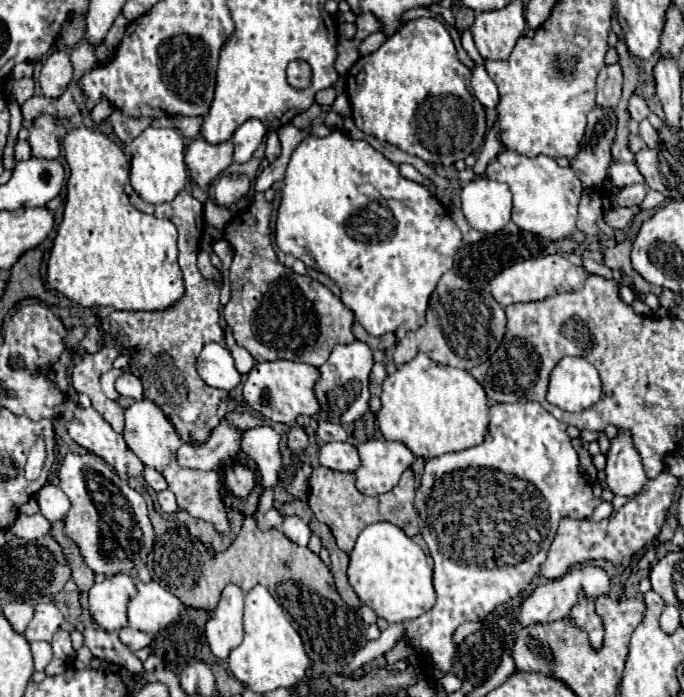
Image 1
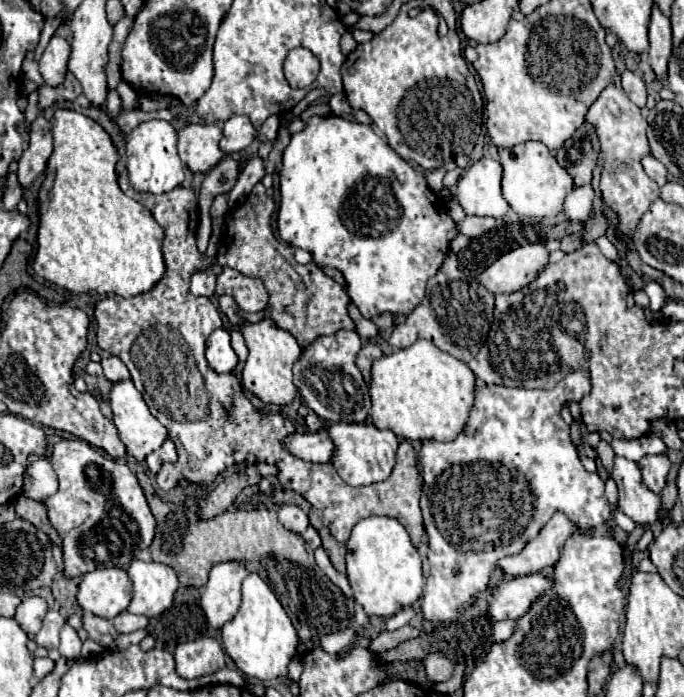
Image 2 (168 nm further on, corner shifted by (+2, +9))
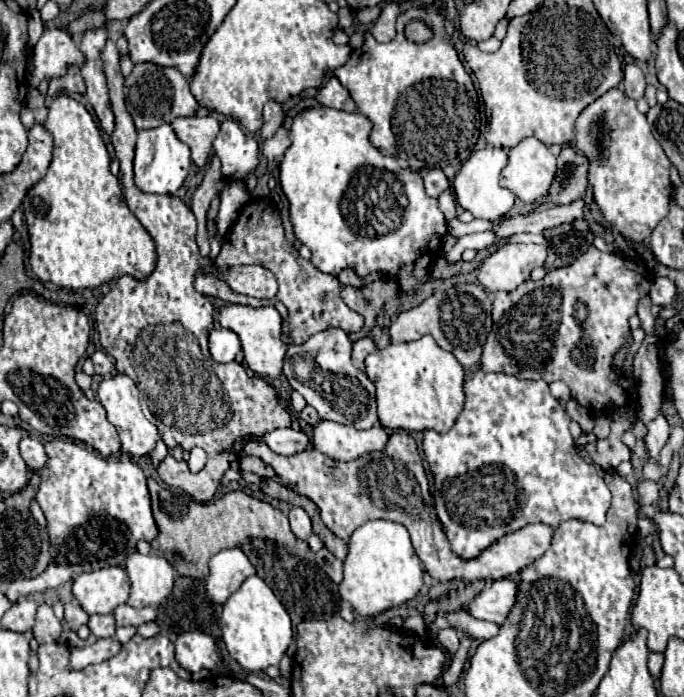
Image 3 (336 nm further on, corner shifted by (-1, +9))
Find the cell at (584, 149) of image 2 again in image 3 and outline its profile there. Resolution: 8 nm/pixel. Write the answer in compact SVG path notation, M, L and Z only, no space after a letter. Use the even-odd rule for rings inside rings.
M568 144L558 156L558 172L550 188L554 204L570 204L580 200L588 186L588 158L578 154L576 146Z

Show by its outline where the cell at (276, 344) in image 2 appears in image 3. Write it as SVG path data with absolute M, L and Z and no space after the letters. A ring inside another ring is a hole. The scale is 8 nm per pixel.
M228 304L218 310L218 322L220 322L220 326L224 326L240 336L244 362L254 374L258 374L266 380L282 378L284 354L286 354L288 346L282 342L282 316L278 314L278 310L274 306L250 308L250 306Z

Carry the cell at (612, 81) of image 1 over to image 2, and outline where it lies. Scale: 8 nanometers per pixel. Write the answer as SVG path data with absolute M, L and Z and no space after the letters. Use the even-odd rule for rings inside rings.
M609 84L601 96L591 104L587 110L585 120L595 128L599 142L601 142L601 196L603 204L611 206L613 212L619 216L619 226L623 230L633 230L635 224L627 224L621 220L629 220L627 216L635 216L639 210L639 220L641 216L649 210L649 206L659 198L659 186L655 180L651 180L643 166L641 158L649 156L649 140L647 140L647 122L643 120L639 108L625 96L621 88L615 88Z

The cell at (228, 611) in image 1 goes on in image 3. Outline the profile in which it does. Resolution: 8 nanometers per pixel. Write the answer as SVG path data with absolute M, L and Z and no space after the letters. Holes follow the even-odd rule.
M240 548L222 550L210 558L210 574L206 578L206 596L214 604L224 604L240 584L256 570Z

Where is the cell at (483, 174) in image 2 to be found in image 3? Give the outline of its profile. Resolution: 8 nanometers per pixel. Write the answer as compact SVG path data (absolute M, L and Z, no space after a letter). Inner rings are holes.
M484 148L474 152L460 168L460 172L456 174L452 188L456 194L456 200L460 202L460 206L468 212L474 214L474 218L482 218L482 220L490 220L496 222L500 218L504 218L512 206L516 196L500 186L500 172L504 170L504 166L508 164L508 156L502 148Z

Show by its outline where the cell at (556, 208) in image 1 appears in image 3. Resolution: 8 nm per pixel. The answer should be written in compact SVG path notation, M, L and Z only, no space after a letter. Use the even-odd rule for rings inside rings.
M524 138L518 146L508 150L508 166L500 174L500 186L512 190L524 204L542 204L548 198L552 178L556 174L556 156L536 138Z

